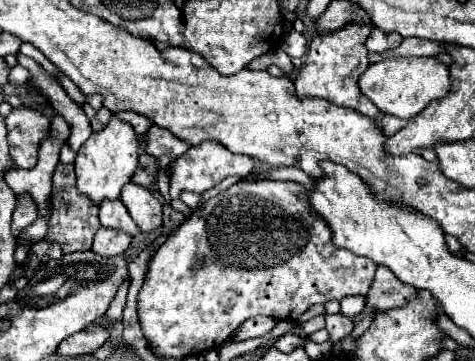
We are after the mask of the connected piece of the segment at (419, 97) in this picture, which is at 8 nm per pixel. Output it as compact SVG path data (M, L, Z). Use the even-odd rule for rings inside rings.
M433 57L385 59L367 67L359 79L359 89L381 113L395 115L399 119L411 119L423 111L431 99L439 99L449 93L449 71Z

